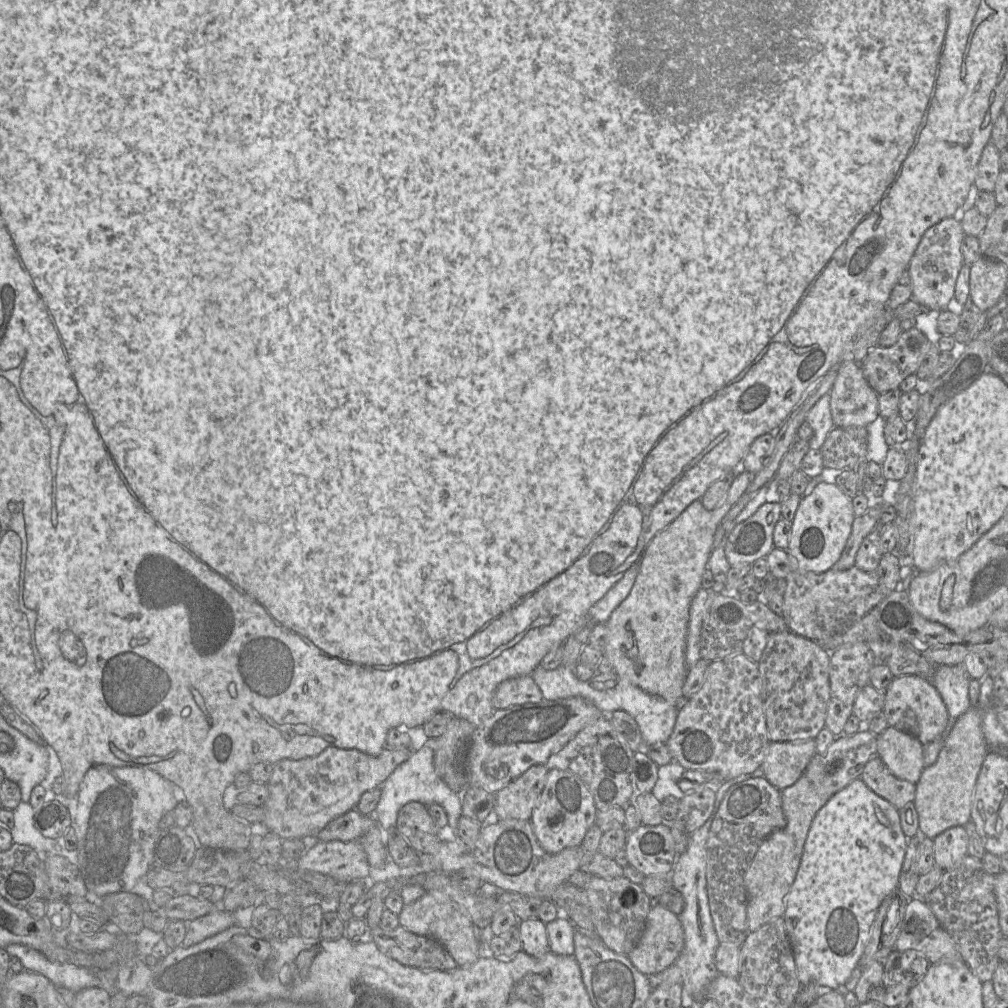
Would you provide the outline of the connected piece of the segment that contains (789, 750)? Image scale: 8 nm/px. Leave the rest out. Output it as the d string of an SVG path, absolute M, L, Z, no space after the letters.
M815 739L771 742L761 768L780 791L795 784L816 753Z

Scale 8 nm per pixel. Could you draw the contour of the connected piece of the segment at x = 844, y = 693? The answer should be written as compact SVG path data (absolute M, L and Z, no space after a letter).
M865 642L845 644L830 653L830 699L825 728L837 737L844 734L844 726L853 714L856 696L863 687L870 684L870 670L878 661Z

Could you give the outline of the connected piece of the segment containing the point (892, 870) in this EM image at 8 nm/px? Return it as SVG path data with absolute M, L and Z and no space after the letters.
M861 778L853 780L845 788L835 793L817 812L808 832L800 866L787 897L786 910L782 916L793 949L798 979L802 986L815 983L824 989L844 990L844 985L853 976L856 970L858 970L859 961L870 939L872 926L879 906L896 888L899 888L899 875L907 846L908 838L901 828L899 810L890 802L873 792Z

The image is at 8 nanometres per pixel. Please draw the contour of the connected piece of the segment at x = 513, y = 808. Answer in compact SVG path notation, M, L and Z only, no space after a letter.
M545 764L533 765L494 793L494 807L481 824L509 819L530 820L545 786L547 772Z

